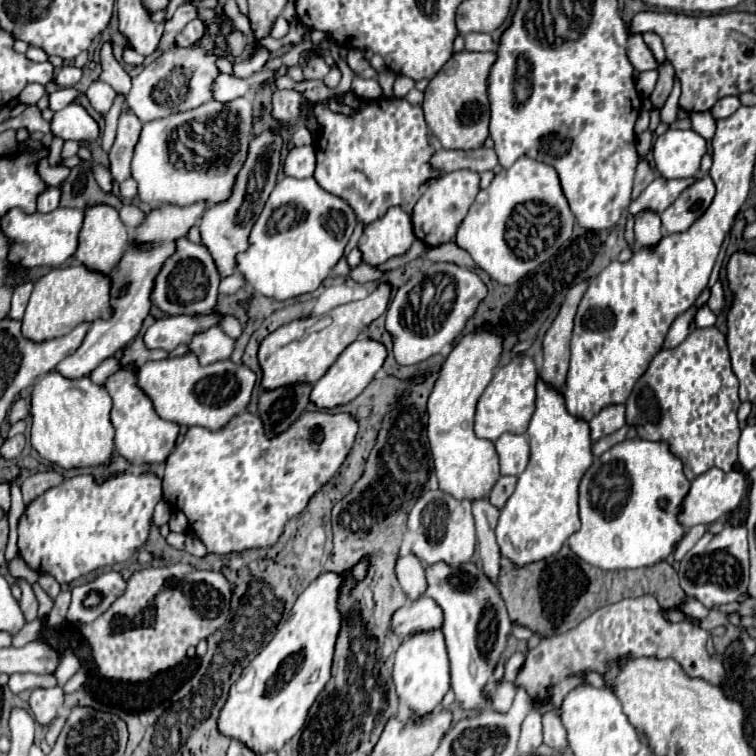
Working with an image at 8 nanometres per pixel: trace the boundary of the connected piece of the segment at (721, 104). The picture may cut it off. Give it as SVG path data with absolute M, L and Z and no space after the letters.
M723 97L723 99L719 99L719 101L715 103L715 107L711 109L711 115L713 115L715 119L725 119L725 117L733 115L739 107L741 107L739 97Z

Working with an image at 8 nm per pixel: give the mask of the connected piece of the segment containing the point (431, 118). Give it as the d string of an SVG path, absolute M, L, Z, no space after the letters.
M461 51L453 53L443 69L429 81L423 99L427 127L437 137L443 149L479 149L489 137L489 101L487 75L495 61L495 53Z

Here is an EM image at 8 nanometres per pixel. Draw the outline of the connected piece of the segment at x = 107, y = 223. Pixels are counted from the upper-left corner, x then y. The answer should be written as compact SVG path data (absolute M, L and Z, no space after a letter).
M105 203L87 205L83 213L85 213L85 219L83 219L83 227L81 227L81 233L79 233L79 245L77 245L75 257L83 265L87 265L89 269L109 273L117 265L117 261L121 259L123 247L129 241L129 231L123 225L117 209L113 209L111 205L105 205Z

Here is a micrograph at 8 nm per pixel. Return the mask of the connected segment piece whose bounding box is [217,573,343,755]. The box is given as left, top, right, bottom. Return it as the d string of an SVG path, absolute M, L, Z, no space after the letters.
M321 573L295 601L291 613L285 623L279 627L269 645L243 669L243 675L231 685L229 697L219 711L217 731L227 735L229 739L239 739L245 747L251 747L255 755L263 755L267 751L281 751L285 743L303 727L307 719L309 707L315 703L317 695L323 691L329 681L329 669L333 659L333 645L339 633L339 611L337 611L337 595L343 577L335 573Z

